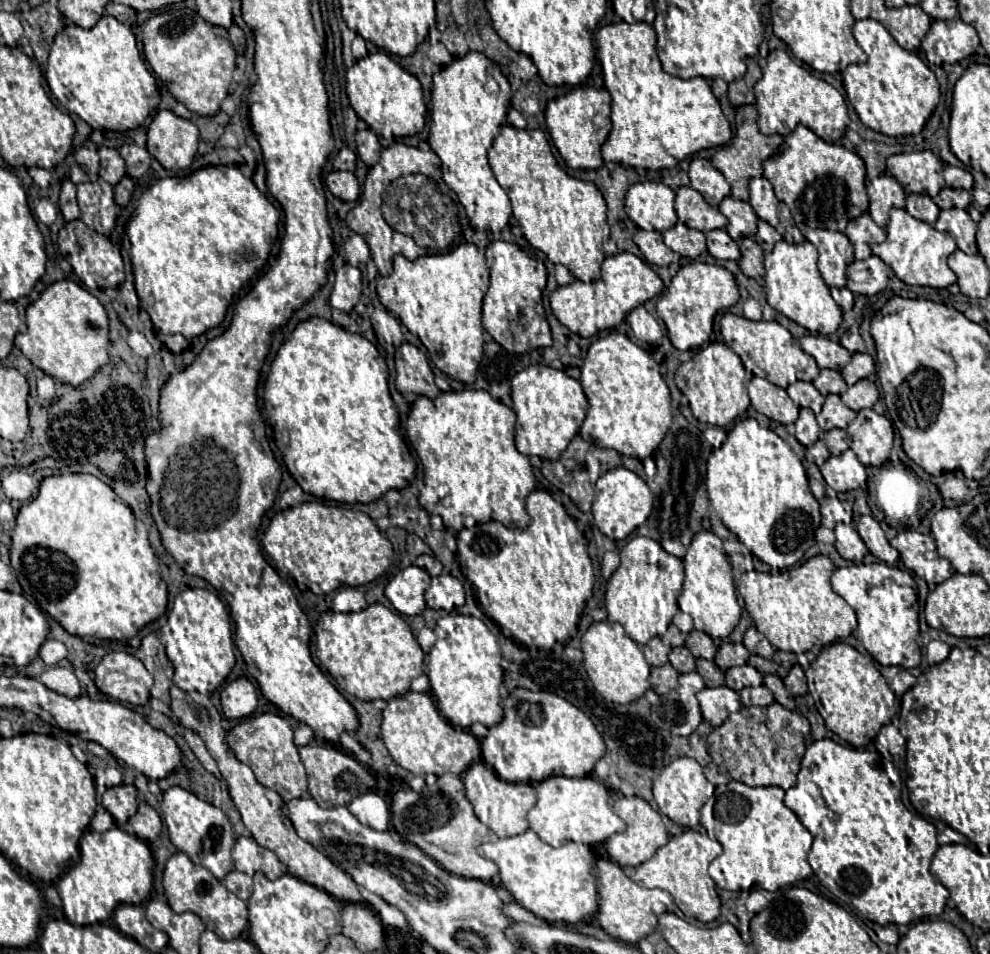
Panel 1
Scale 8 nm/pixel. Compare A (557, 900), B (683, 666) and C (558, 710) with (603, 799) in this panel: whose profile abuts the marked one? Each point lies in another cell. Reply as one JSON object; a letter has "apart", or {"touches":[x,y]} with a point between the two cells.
{"A":{"touches":[554,845]},"B":"apart","C":{"touches":[563,775]}}

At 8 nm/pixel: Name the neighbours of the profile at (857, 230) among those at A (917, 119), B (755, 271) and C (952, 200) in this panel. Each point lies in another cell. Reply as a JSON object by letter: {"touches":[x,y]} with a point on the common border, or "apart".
{"A":"apart","B":"apart","C":"apart"}

